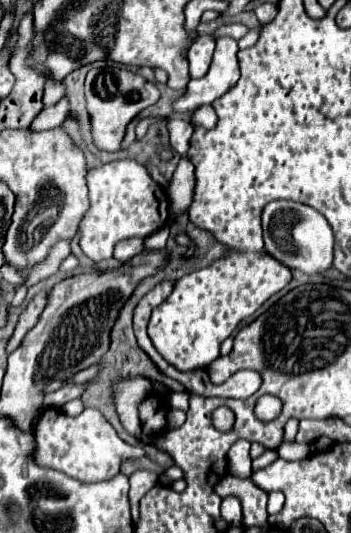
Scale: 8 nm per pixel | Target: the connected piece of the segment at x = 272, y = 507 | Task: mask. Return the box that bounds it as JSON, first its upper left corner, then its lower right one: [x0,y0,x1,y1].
[268,492,284,515]

